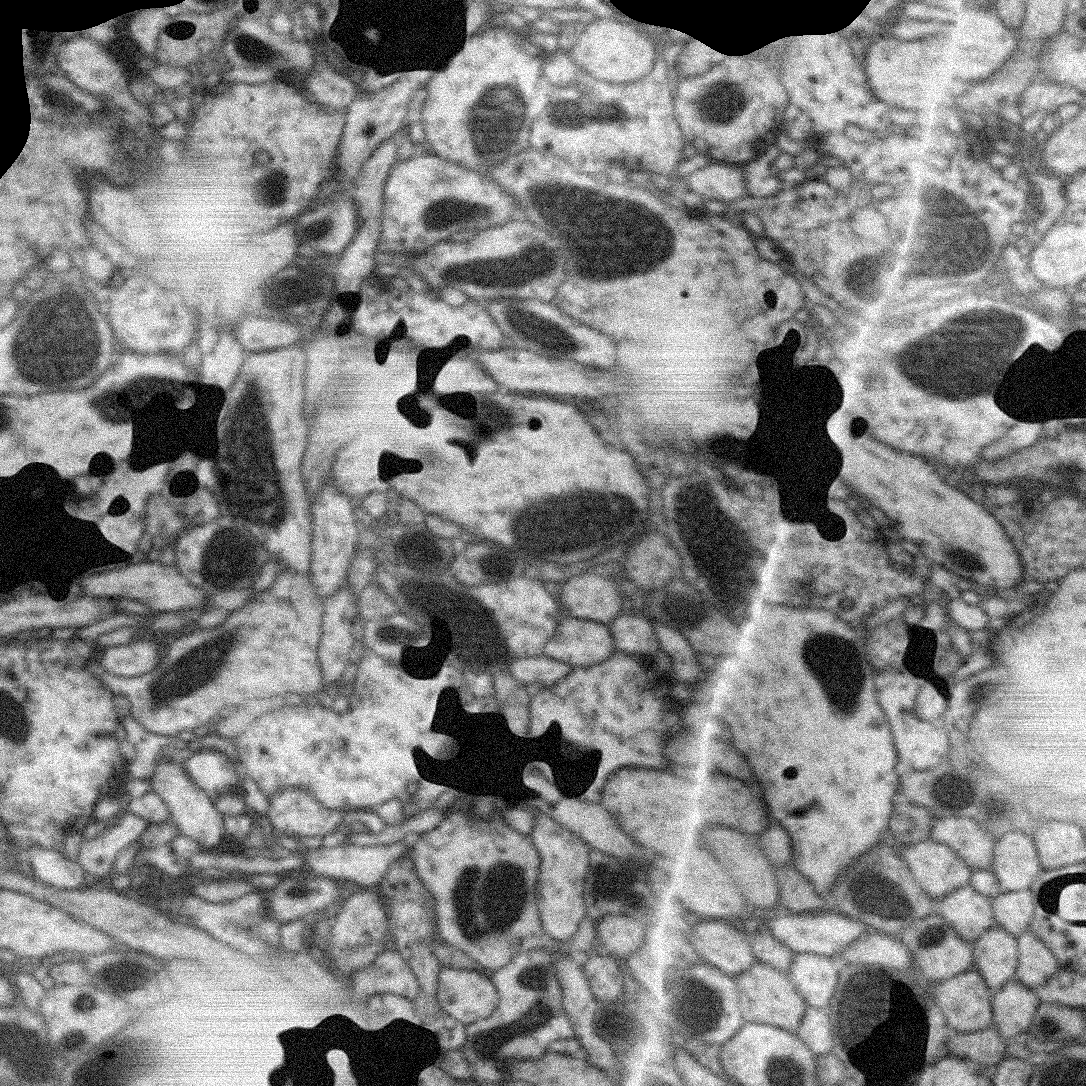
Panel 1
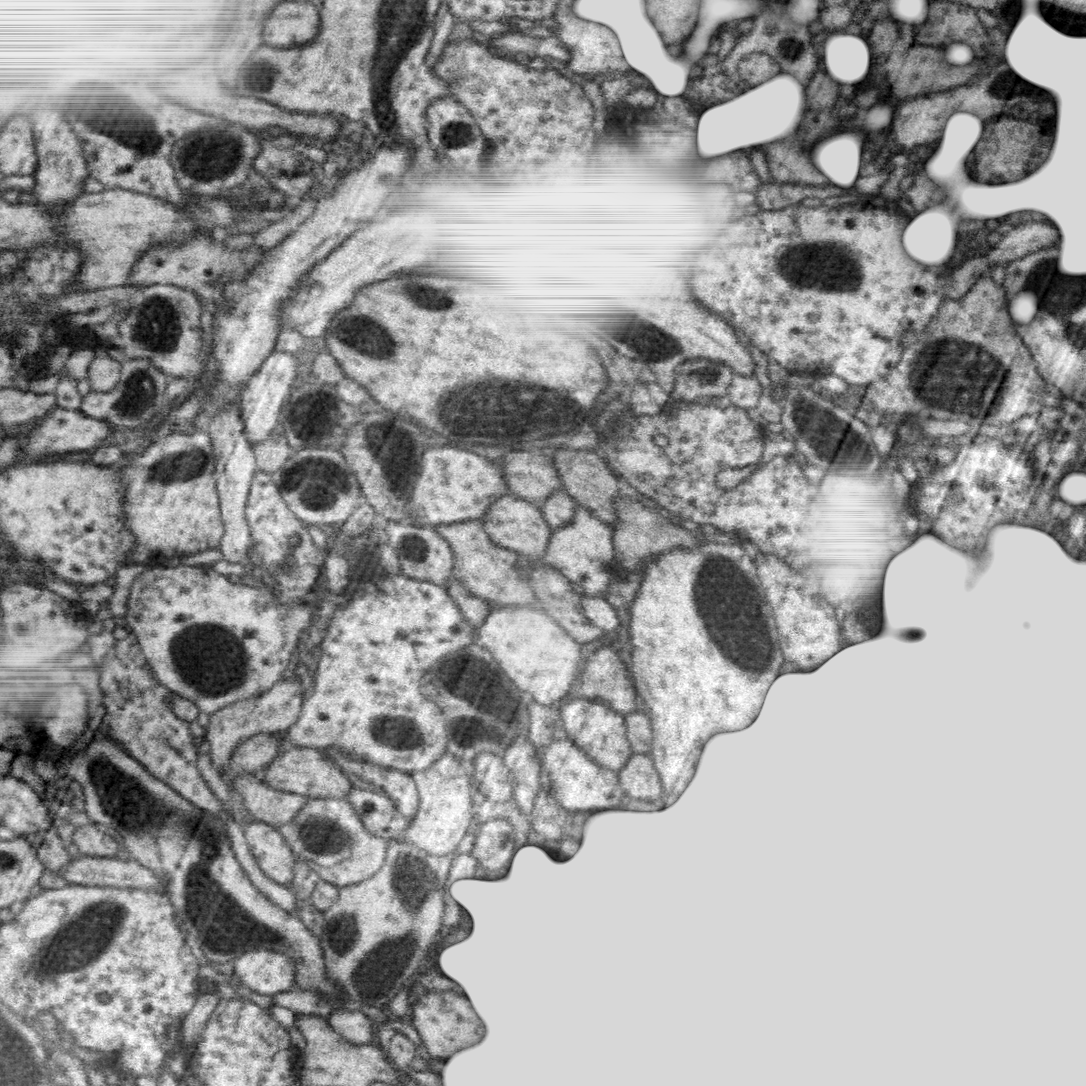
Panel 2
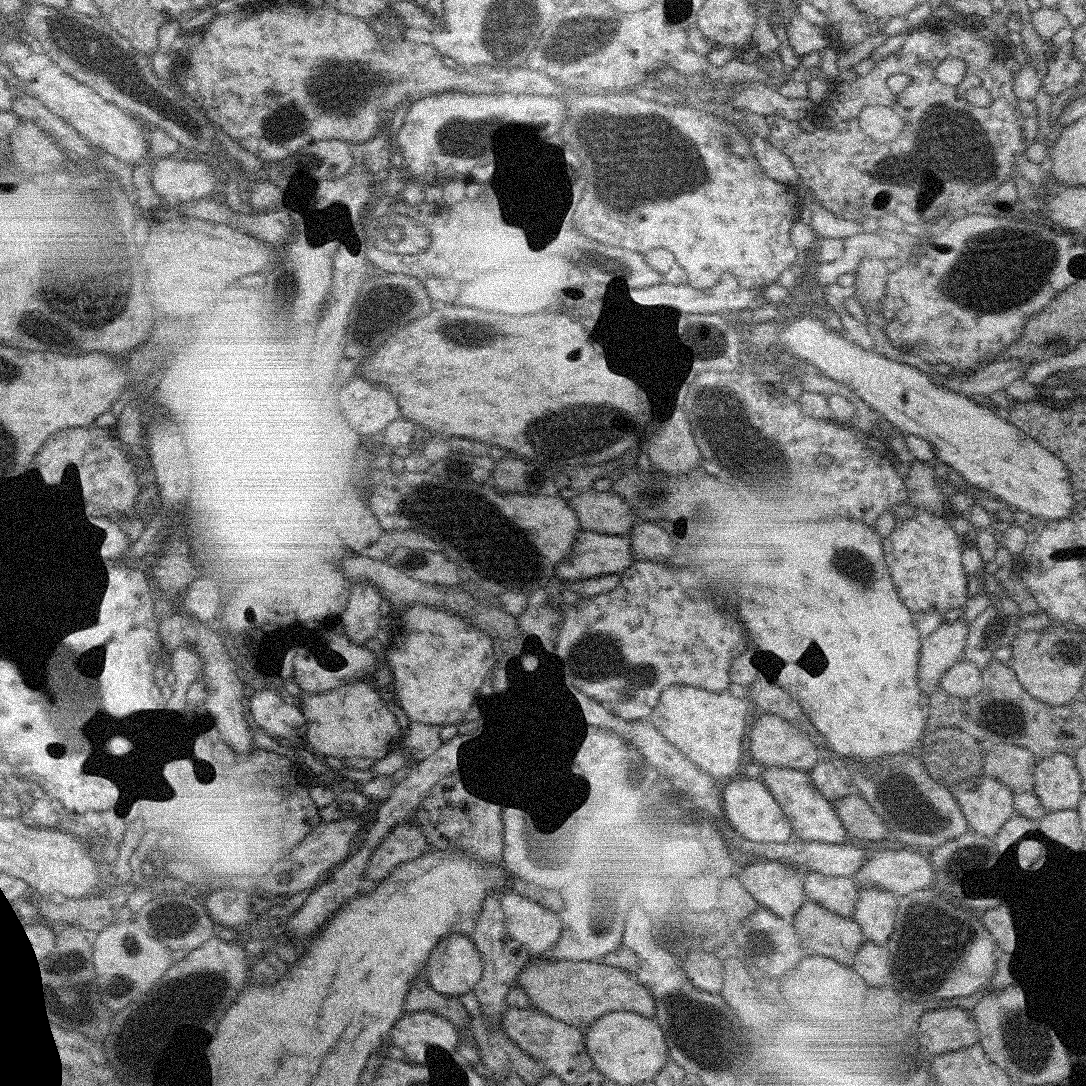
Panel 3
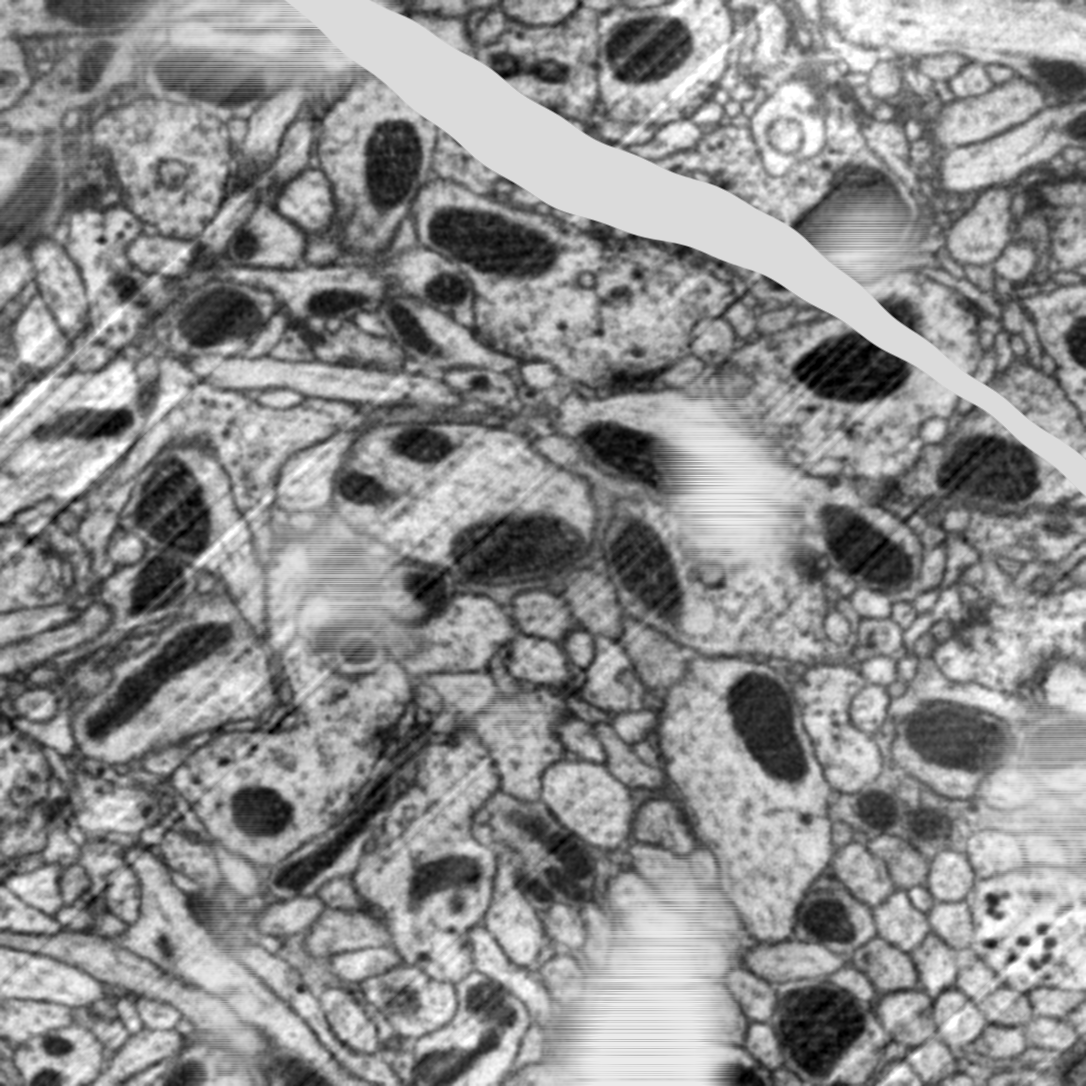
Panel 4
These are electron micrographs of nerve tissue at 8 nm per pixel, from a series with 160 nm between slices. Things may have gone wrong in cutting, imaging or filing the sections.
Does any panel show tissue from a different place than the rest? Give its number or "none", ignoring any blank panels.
none

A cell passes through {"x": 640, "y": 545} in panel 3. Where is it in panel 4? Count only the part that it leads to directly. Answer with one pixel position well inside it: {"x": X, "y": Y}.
{"x": 579, "y": 647}

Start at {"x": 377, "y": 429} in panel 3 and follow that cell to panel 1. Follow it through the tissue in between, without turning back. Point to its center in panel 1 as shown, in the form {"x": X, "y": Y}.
{"x": 363, "y": 468}

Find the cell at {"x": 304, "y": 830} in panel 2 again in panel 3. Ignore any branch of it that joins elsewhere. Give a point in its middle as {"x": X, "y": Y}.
{"x": 538, "y": 929}

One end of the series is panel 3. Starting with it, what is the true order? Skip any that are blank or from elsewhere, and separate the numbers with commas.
3, 1, 4, 2

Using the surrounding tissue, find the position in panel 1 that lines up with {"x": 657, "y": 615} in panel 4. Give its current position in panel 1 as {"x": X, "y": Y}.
{"x": 738, "y": 601}

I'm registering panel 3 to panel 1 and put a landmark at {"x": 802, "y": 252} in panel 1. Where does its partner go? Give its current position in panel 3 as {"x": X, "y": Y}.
{"x": 820, "y": 152}

